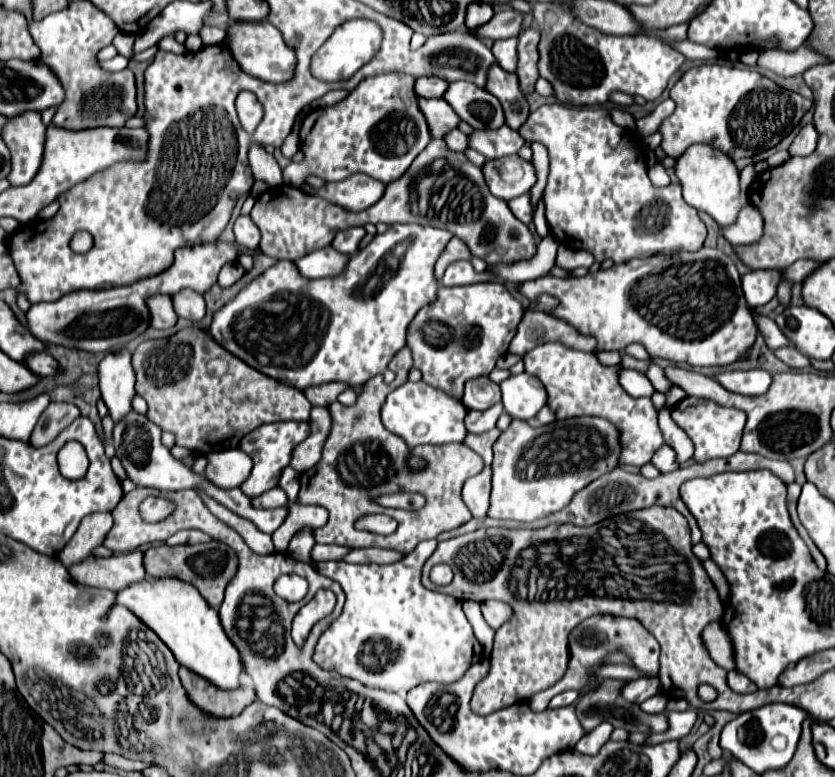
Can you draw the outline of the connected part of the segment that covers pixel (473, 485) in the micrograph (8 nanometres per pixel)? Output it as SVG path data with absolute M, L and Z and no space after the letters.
M483 468L481 474L469 478L463 486L463 502L469 506L475 518L485 518L491 498L491 468Z

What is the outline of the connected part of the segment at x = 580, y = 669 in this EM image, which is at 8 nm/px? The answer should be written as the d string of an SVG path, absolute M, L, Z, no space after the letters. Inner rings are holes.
M597 614L597 616L591 616L587 620L583 620L571 634L569 634L569 664L567 664L567 672L565 676L553 684L551 688L543 690L543 692L537 692L531 700L529 700L529 706L535 710L535 712L543 712L547 710L549 702L553 696L565 692L565 690L581 690L585 686L585 678L589 674L589 666L599 666L603 656L609 654L611 650L615 648L621 648L625 652L631 654L633 658L633 664L645 672L645 676L649 678L657 678L659 676L659 644L655 640L653 634L649 634L649 630L639 622L639 620L633 620L633 618L621 618L621 616L609 616L609 614Z

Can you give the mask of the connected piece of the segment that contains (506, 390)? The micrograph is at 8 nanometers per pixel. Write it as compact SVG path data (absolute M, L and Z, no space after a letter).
M527 372L503 380L501 392L503 392L505 412L511 418L531 420L547 404L547 392L541 380Z

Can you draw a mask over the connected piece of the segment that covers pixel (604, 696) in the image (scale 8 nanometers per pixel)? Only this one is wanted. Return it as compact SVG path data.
M603 680L601 688L597 692L591 692L591 694L583 696L577 702L577 716L579 716L579 720L581 720L585 730L593 730L601 722L611 722L615 728L625 728L627 732L643 732L643 734L665 732L669 728L669 722L667 722L665 714L647 714L637 704L625 702L619 696L619 688L621 686L623 686L623 680Z

